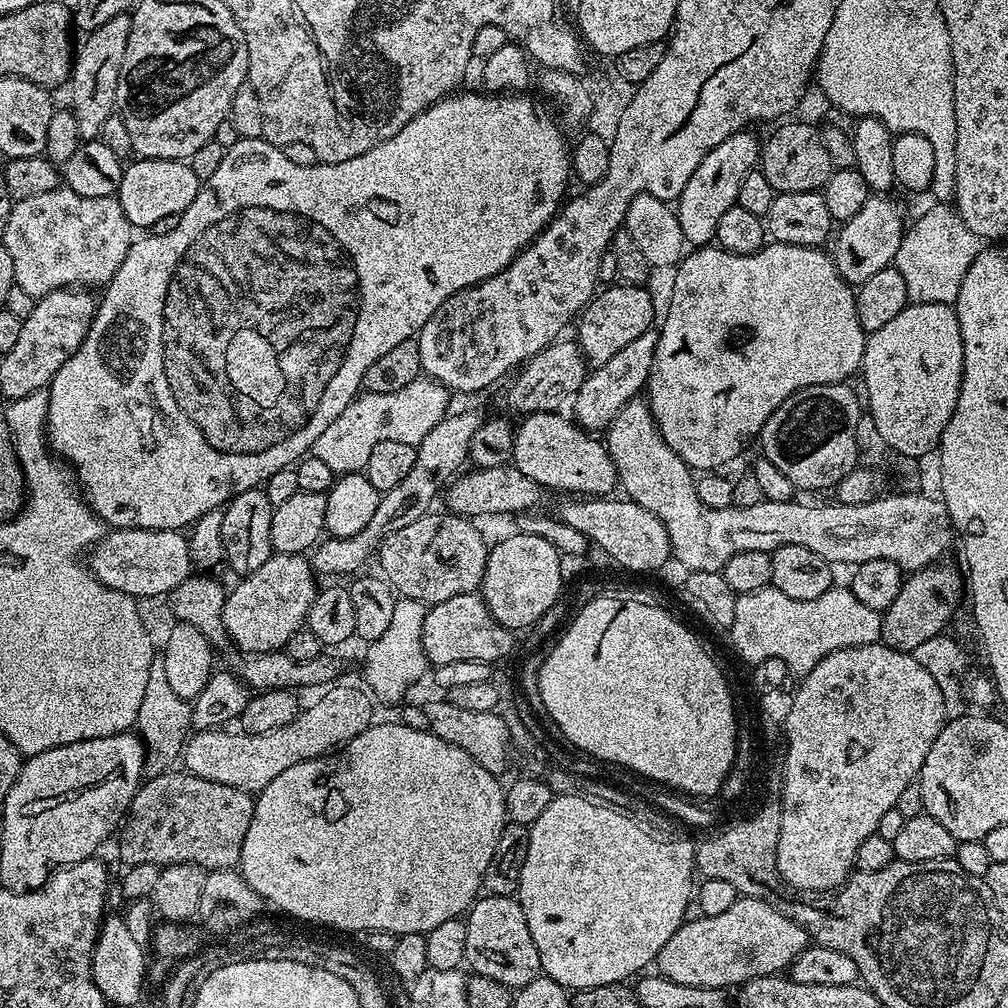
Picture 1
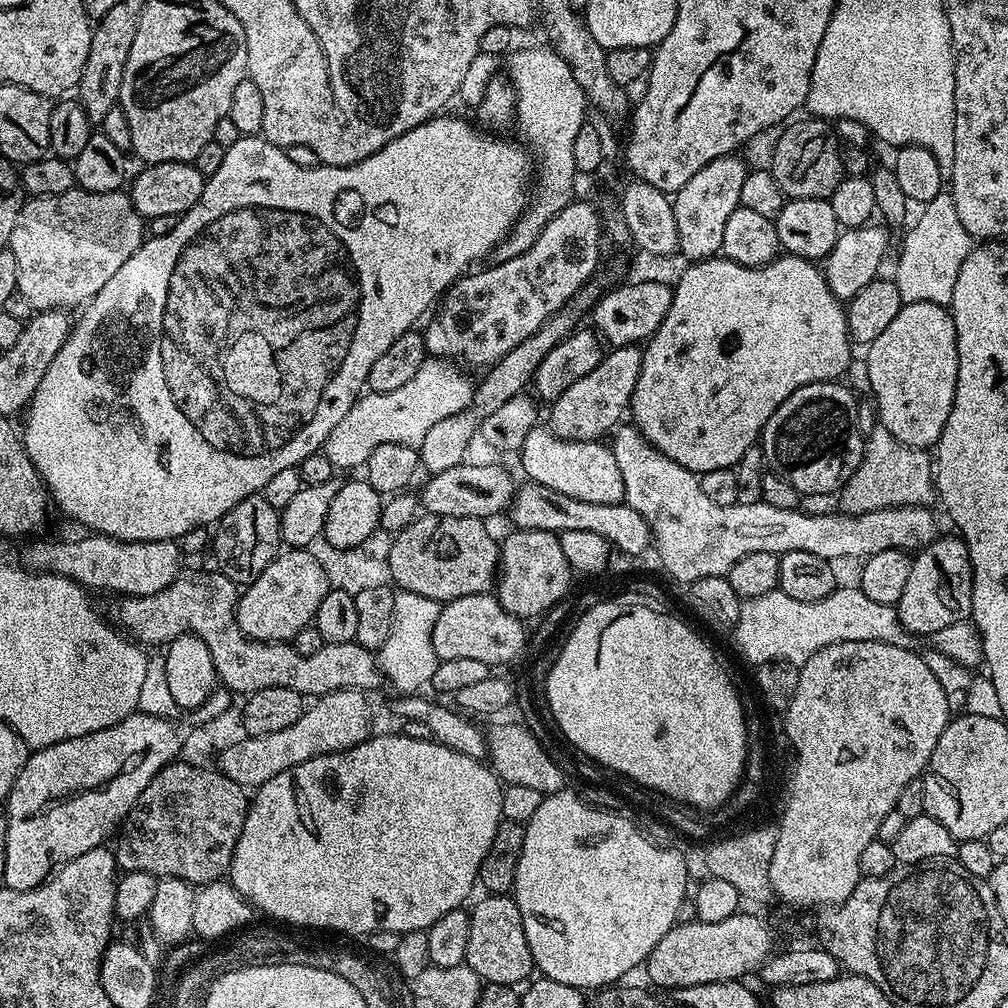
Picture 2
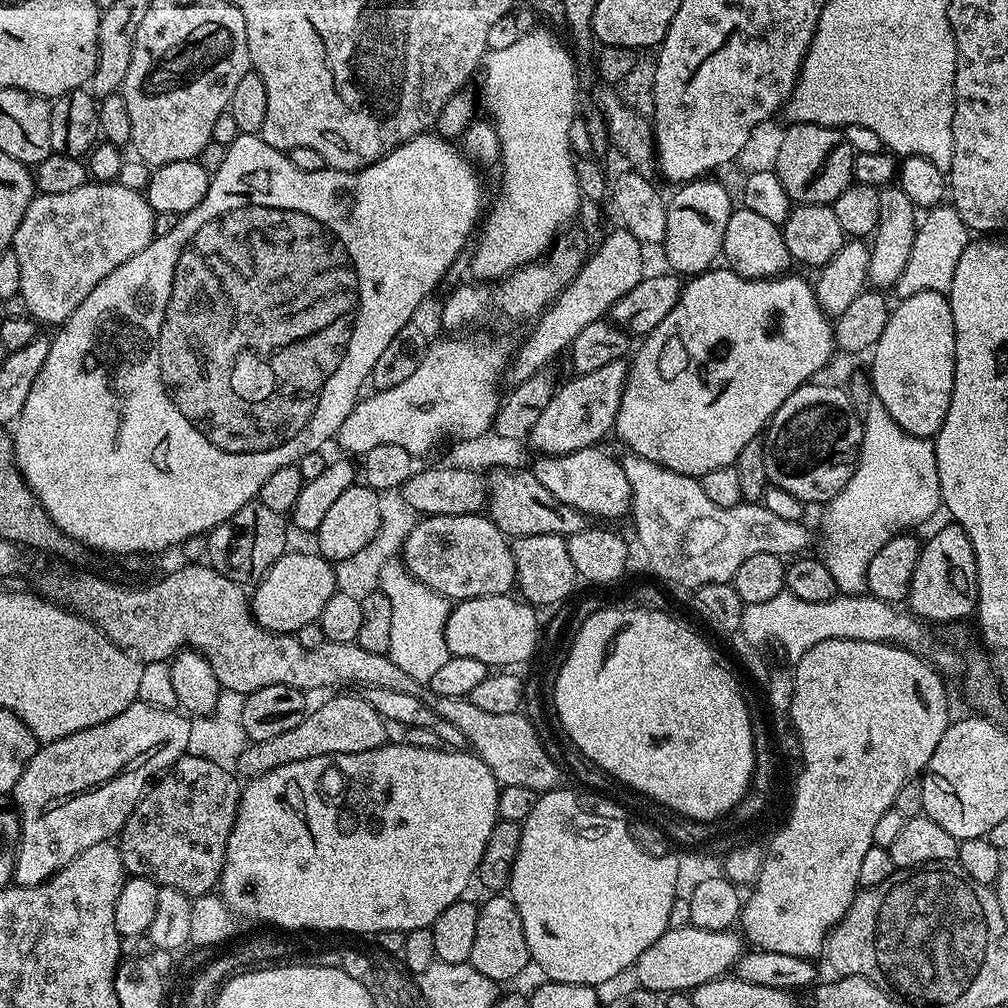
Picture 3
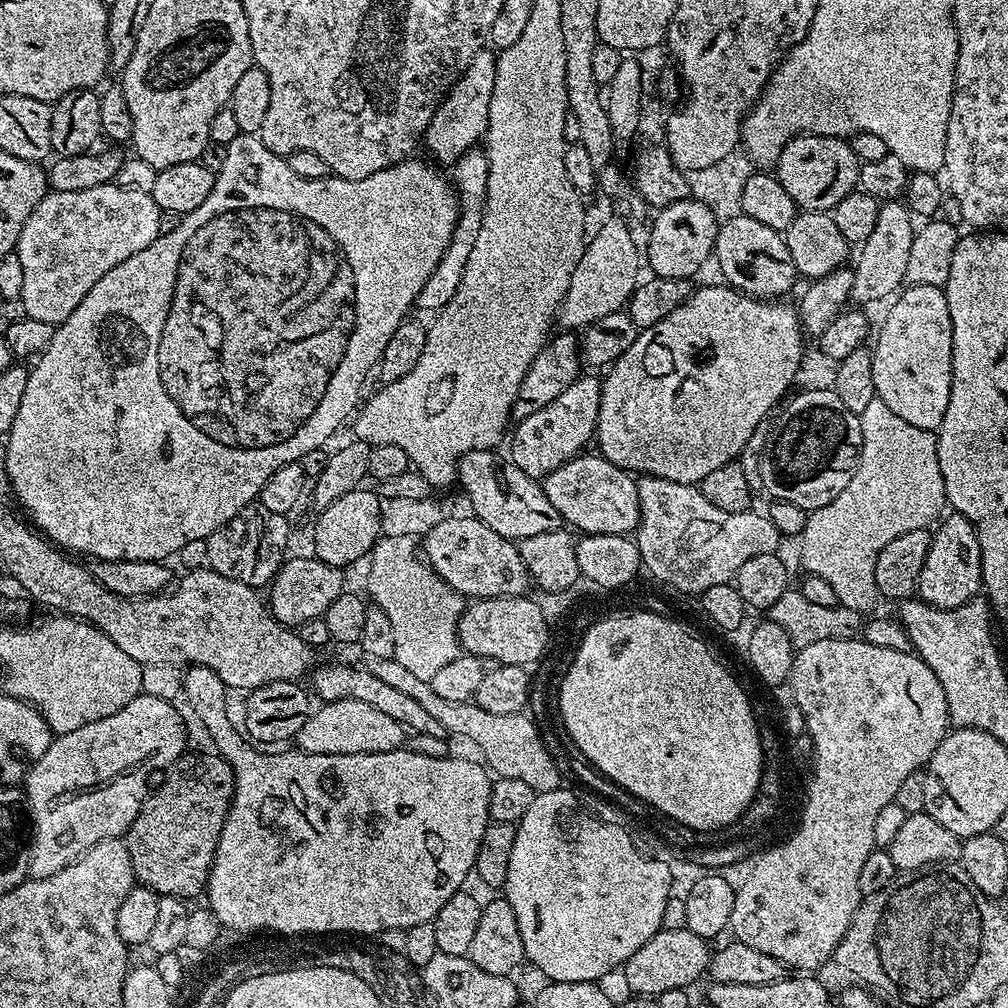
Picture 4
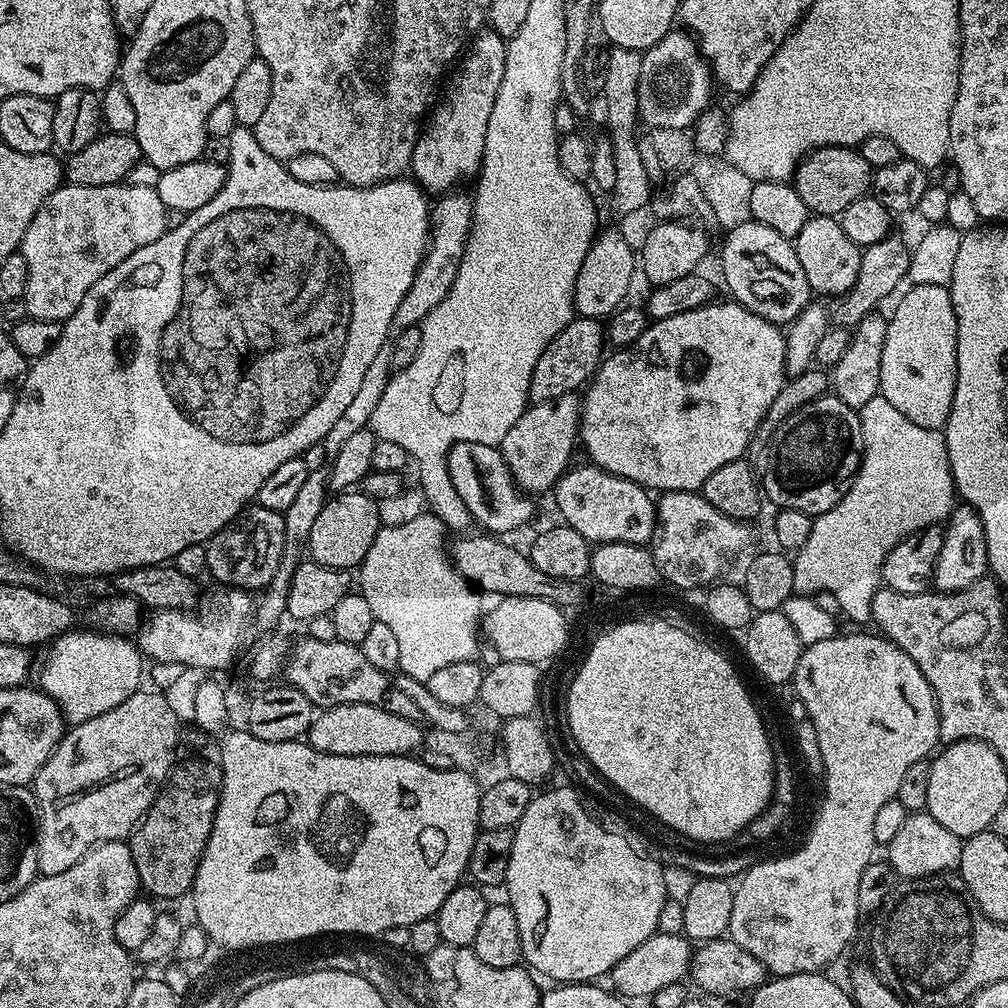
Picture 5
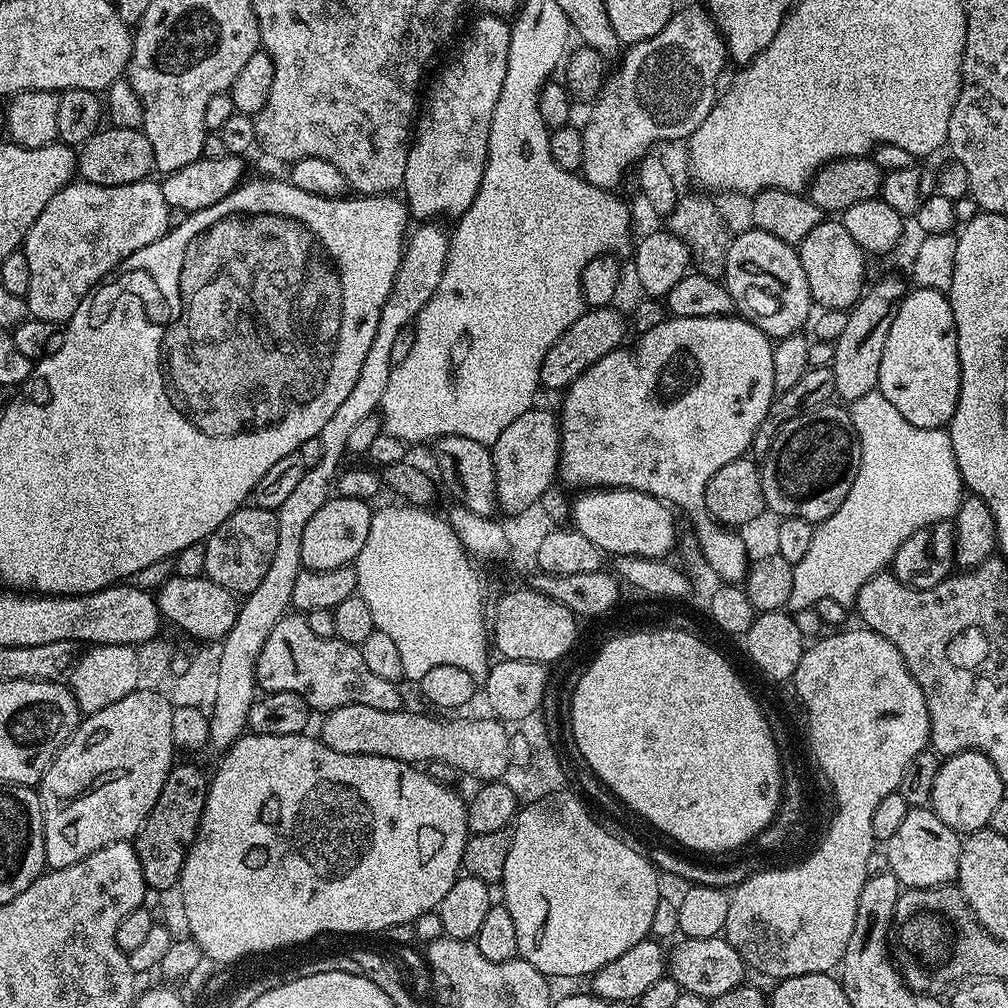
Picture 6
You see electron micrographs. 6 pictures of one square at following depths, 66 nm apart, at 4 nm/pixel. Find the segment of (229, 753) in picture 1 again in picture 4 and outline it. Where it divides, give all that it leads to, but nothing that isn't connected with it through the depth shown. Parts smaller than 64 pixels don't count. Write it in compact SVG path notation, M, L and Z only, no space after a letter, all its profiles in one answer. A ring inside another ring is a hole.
M346 698L321 703L312 716L306 718L306 726L298 730L294 744L306 754L378 754L401 747L405 740L406 729L394 722L394 718L367 702Z

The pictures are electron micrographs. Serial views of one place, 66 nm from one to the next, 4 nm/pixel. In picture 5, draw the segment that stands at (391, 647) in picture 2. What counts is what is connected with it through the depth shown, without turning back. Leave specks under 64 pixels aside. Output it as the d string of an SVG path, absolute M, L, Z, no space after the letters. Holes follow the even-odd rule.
M423 514L418 516L414 518L413 521L406 522L404 525L390 525L388 527L381 527L380 533L376 535L374 542L370 546L370 550L366 554L366 558L358 566L358 573L360 572L360 585L358 585L358 591L360 595L366 598L366 602L370 602L370 610L373 612L373 614L375 614L376 619L381 620L382 622L386 622L386 626L390 626L390 630L394 633L396 641L398 642L398 658L400 659L399 671L403 673L403 675L409 676L410 678L414 678L415 680L423 680L425 682L427 682L430 678L430 674L434 674L442 666L450 666L450 662L466 662L467 660L476 660L478 656L478 654L476 654L476 632L478 636L478 621L482 616L482 608L480 612L480 599L482 599L482 596L481 593L477 591L475 587L473 587L473 585L469 584L468 581L464 579L464 575L462 575L461 572L459 572L456 568L456 565L452 563L450 559L449 549L446 547L446 540L444 544L444 536L446 536L446 529L444 524L439 520L439 518L431 514Z

